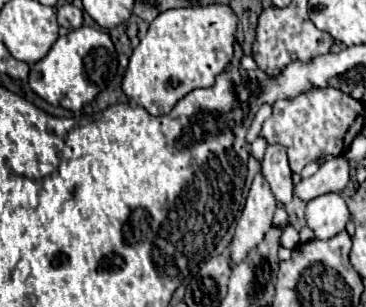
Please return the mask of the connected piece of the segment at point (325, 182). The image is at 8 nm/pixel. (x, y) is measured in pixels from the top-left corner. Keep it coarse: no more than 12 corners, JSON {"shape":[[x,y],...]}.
{"shape":[[348,157],[322,163],[294,187],[308,203],[324,193],[340,193],[350,181]]}

